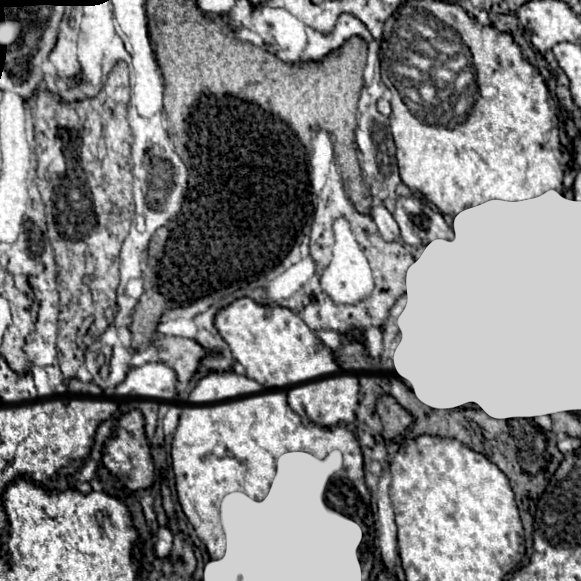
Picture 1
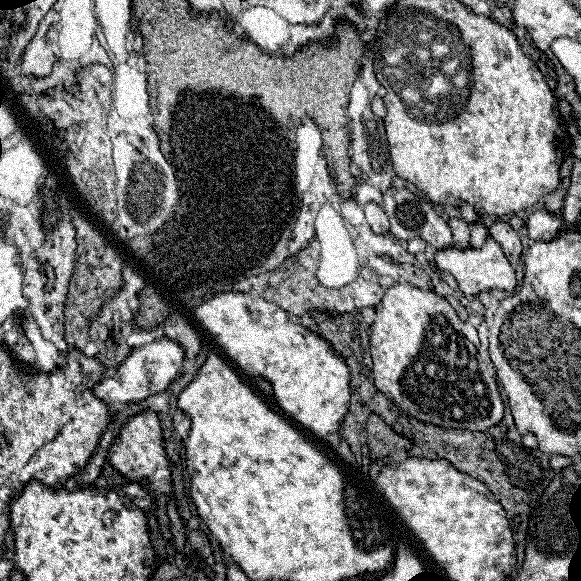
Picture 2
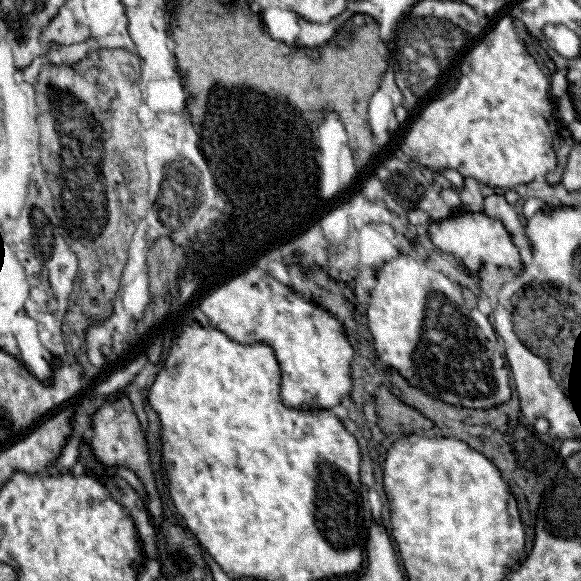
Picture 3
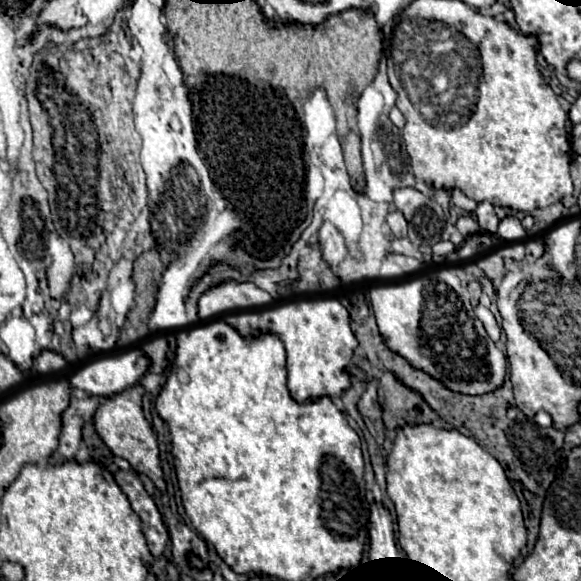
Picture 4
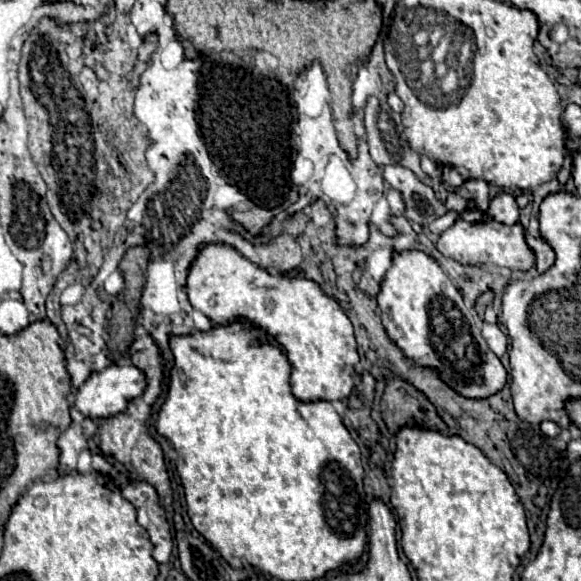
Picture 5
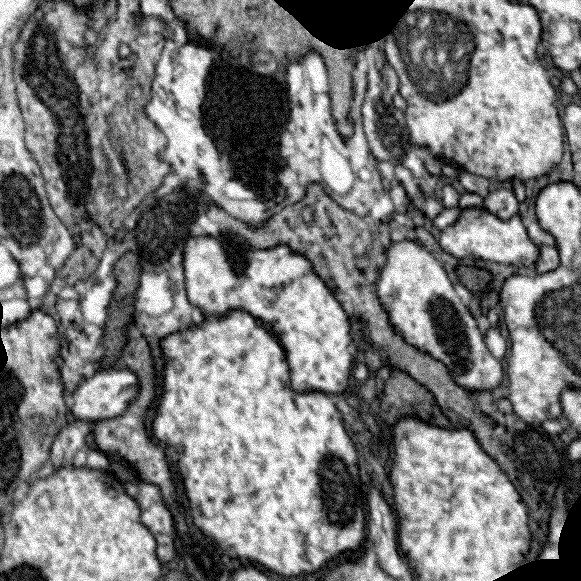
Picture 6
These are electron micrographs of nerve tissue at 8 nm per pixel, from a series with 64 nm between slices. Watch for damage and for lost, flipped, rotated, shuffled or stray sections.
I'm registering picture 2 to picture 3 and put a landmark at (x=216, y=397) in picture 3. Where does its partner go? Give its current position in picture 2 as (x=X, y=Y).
(x=245, y=401)

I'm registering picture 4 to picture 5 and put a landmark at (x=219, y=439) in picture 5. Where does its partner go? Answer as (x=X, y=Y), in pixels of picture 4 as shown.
(x=216, y=429)

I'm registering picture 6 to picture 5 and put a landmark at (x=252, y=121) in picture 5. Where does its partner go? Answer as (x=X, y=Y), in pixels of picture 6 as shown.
(x=252, y=121)

